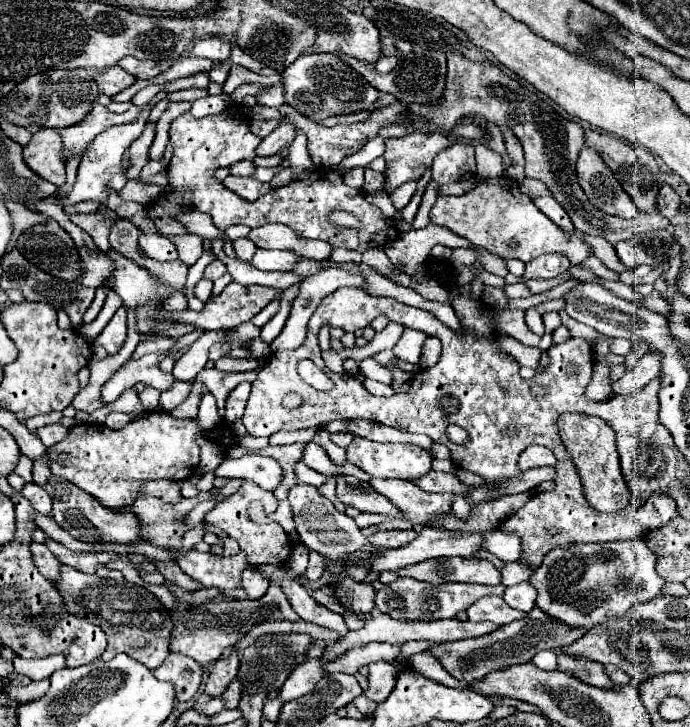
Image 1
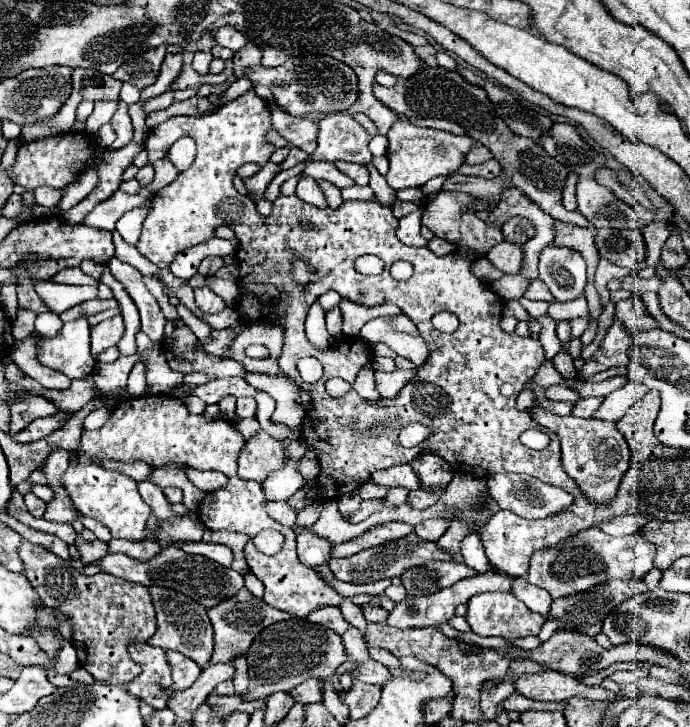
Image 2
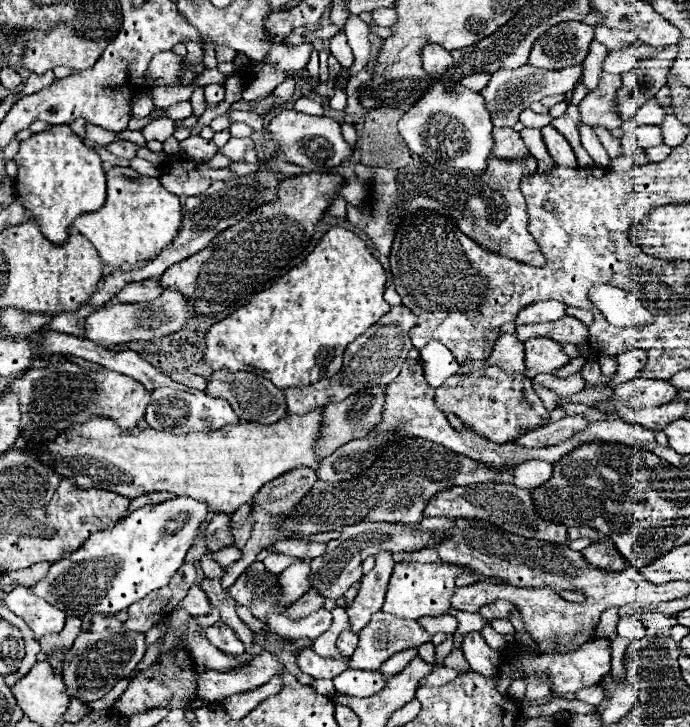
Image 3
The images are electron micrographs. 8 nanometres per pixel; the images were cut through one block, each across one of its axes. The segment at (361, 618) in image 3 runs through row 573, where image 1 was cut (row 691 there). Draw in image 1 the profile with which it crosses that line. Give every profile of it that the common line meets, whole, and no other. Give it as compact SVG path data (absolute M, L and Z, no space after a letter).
M372 662L368 668L370 668L370 674L368 674L370 688L366 692L366 698L374 700L374 702L382 702L394 690L396 680L392 678L392 664L390 662Z

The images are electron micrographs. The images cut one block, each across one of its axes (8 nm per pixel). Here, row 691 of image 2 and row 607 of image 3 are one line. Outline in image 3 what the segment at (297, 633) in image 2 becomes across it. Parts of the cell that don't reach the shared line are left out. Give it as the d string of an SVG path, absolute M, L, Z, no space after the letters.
M254 562L250 566L250 572L244 572L230 588L230 596L242 604L248 606L250 612L266 622L268 614L286 614L290 606L278 608L280 600L280 586L278 576L270 574L262 562Z

